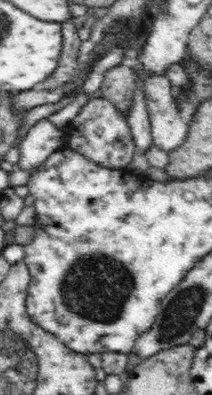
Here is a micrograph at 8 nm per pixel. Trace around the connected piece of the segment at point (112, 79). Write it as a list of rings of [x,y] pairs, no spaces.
[[[130,63],[112,65],[107,69],[99,89],[103,99],[127,116],[136,90],[135,74]]]

